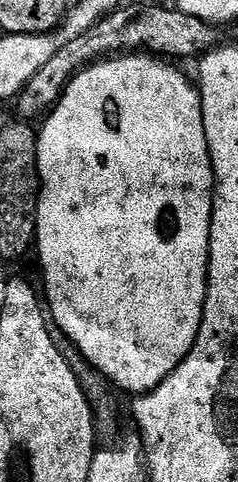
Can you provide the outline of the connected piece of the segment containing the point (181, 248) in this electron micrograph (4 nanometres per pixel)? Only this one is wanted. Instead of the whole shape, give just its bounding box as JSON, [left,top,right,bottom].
[36,51,214,395]

